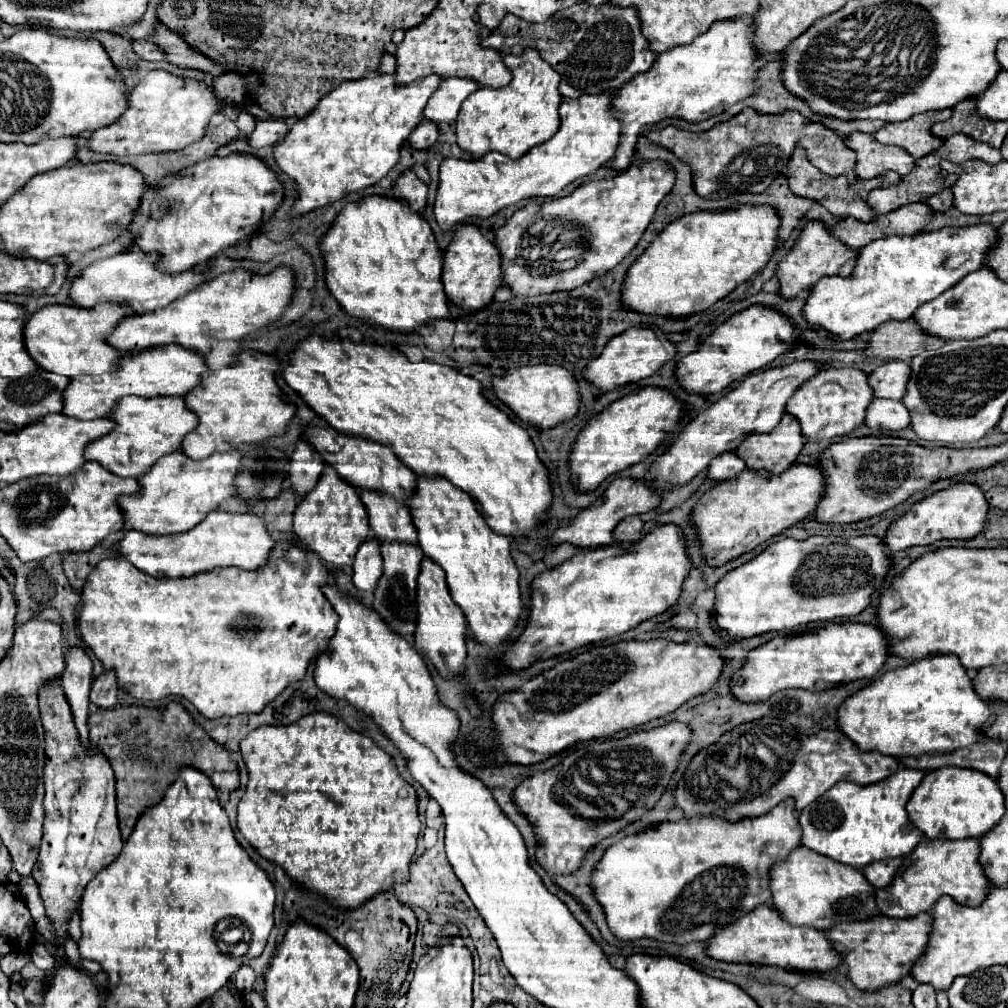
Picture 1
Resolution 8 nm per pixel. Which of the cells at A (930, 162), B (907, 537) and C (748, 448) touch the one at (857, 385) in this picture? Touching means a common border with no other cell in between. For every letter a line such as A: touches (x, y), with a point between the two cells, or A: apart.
A: apart
B: apart
C: touches (798, 422)

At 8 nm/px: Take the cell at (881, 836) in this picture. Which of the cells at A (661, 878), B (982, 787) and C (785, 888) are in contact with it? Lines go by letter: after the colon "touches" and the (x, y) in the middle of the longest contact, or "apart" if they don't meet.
A: touches (800, 828)
B: touches (906, 807)
C: touches (830, 858)

